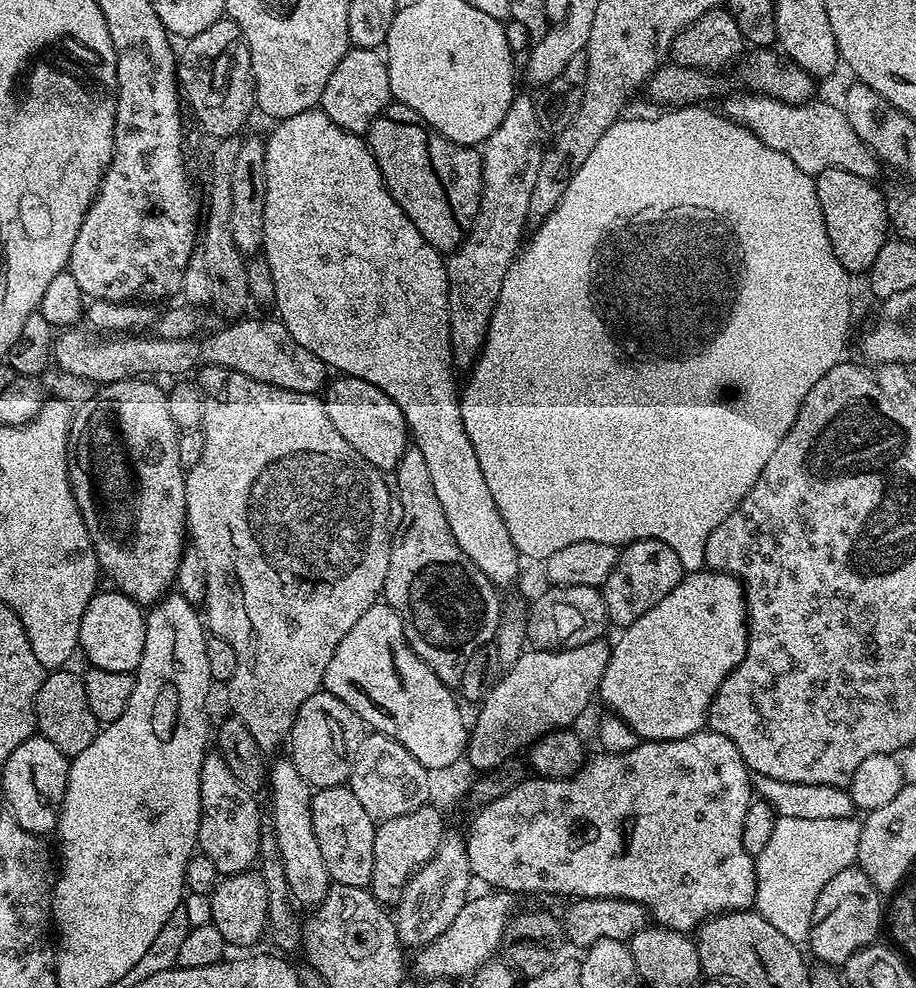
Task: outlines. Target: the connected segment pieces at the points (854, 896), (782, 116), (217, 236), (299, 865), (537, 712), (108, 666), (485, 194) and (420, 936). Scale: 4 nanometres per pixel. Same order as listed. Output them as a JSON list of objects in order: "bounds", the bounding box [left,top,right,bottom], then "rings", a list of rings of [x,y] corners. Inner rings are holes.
[{"bounds":[806,866,886,966],"rings":[[[858,866],[840,870],[826,883],[814,904],[812,928],[806,939],[821,965],[843,966],[855,952],[877,943],[880,923],[886,920],[886,904],[880,900],[882,893]]]},{"bounds":[722,95,882,181],"rings":[[[747,95],[730,97],[724,108],[722,107],[723,115],[736,124],[743,124],[762,143],[770,146],[770,150],[786,154],[786,158],[790,158],[790,162],[794,162],[798,170],[814,178],[822,170],[837,168],[850,174],[858,174],[870,181],[877,179],[876,175],[882,168],[881,161],[854,132],[843,107],[825,102],[791,104],[773,96]]]},{"bounds":[198,138,251,322],"rings":[[[224,138],[217,144],[220,145],[212,152],[212,169],[208,172],[208,217],[202,220],[203,235],[205,232],[208,237],[199,241],[198,248],[204,253],[204,275],[212,283],[211,301],[227,321],[234,322],[247,313],[245,310],[251,303],[246,284],[246,260],[240,255],[238,246],[234,246],[230,230],[230,174],[234,174],[234,162],[238,158],[241,141]]]},{"bounds":[266,758,330,910],"rings":[[[290,758],[271,761],[266,772],[268,788],[272,790],[272,825],[270,831],[277,838],[282,866],[285,868],[286,882],[291,892],[291,899],[297,905],[305,904],[308,910],[321,904],[330,887],[330,877],[326,862],[322,858],[322,849],[318,847],[318,838],[314,838],[312,821],[312,785],[306,783],[302,774]]]},{"bounds":[466,639,612,774],"rings":[[[603,639],[563,650],[520,652],[479,705],[480,713],[476,716],[476,725],[471,725],[466,745],[469,766],[477,768],[480,774],[491,773],[507,756],[514,755],[519,748],[527,749],[544,733],[575,725],[588,699],[597,695],[602,674],[610,662],[612,644]]]},{"bounds":[79,590,146,673],"rings":[[[115,590],[97,591],[86,606],[80,623],[79,647],[88,655],[88,664],[111,672],[135,673],[142,662],[142,646],[146,646],[146,616],[141,605]]]},{"bounds":[446,95,546,365],"rings":[[[513,95],[506,118],[502,118],[494,134],[485,138],[480,152],[480,209],[472,227],[459,241],[460,249],[446,260],[451,348],[457,365],[471,365],[484,347],[502,282],[525,239],[524,224],[529,223],[530,194],[546,151],[546,144],[540,141],[542,129],[536,120],[536,109],[537,105],[532,104],[530,97]]]},{"bounds":[394,841,472,948],"rings":[[[443,841],[435,858],[408,880],[407,886],[395,903],[394,919],[401,943],[405,947],[416,948],[428,944],[442,934],[465,905],[468,899],[468,884],[472,879],[467,845],[447,846]],[[427,896],[432,900],[427,900]],[[408,911],[416,912],[417,917],[412,916],[408,920]]]}]

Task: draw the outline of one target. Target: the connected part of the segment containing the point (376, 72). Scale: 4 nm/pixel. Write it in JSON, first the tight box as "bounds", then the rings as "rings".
{"bounds":[319,46,392,134],"rings":[[[352,46],[342,58],[342,62],[334,66],[334,74],[330,74],[326,90],[322,90],[319,107],[340,128],[364,134],[374,122],[374,118],[388,107],[392,99],[385,57],[379,51]]]}

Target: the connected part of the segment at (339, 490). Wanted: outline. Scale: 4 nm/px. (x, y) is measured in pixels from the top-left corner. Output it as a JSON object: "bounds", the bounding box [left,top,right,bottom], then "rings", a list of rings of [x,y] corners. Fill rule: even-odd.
{"bounds":[185,368,390,750],"rings":[[[224,368],[224,374],[228,382],[232,382],[232,402],[238,402],[238,406],[246,406],[246,410],[240,416],[240,426],[246,428],[246,436],[252,442],[252,452],[248,454],[248,460],[238,462],[238,472],[234,472],[234,486],[230,484],[232,478],[226,480],[220,478],[190,478],[185,475],[185,510],[187,512],[187,531],[190,533],[190,540],[196,543],[200,551],[202,566],[202,584],[206,588],[212,585],[212,572],[232,572],[232,584],[224,584],[228,592],[236,592],[236,600],[240,600],[240,608],[244,608],[244,620],[252,620],[248,624],[248,652],[252,656],[240,656],[238,666],[234,670],[234,678],[230,678],[226,685],[228,700],[232,703],[235,719],[244,723],[246,730],[254,734],[254,742],[265,750],[276,748],[280,743],[289,739],[292,731],[292,723],[296,717],[296,711],[300,708],[306,698],[310,698],[316,692],[321,691],[324,675],[334,658],[334,650],[338,650],[338,642],[350,634],[354,622],[366,614],[381,599],[386,582],[386,570],[388,569],[388,553],[390,551],[390,540],[388,544],[388,496],[390,500],[390,484],[383,480],[380,469],[371,465],[366,458],[356,453],[354,448],[342,438],[330,422],[330,415],[327,414],[325,401],[319,395],[308,395],[306,393],[287,392],[286,389],[275,388],[273,385],[256,381],[247,377],[246,374],[235,372],[234,369]]]}

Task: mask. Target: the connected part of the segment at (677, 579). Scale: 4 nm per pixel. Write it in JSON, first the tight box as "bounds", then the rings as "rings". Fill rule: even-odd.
{"bounds":[602,540,686,626],"rings":[[[633,540],[623,545],[614,570],[602,585],[604,605],[608,611],[609,621],[613,625],[627,626],[638,622],[650,606],[658,606],[674,586],[678,586],[686,573],[682,562],[678,562],[678,554],[666,542],[661,540]]]}

